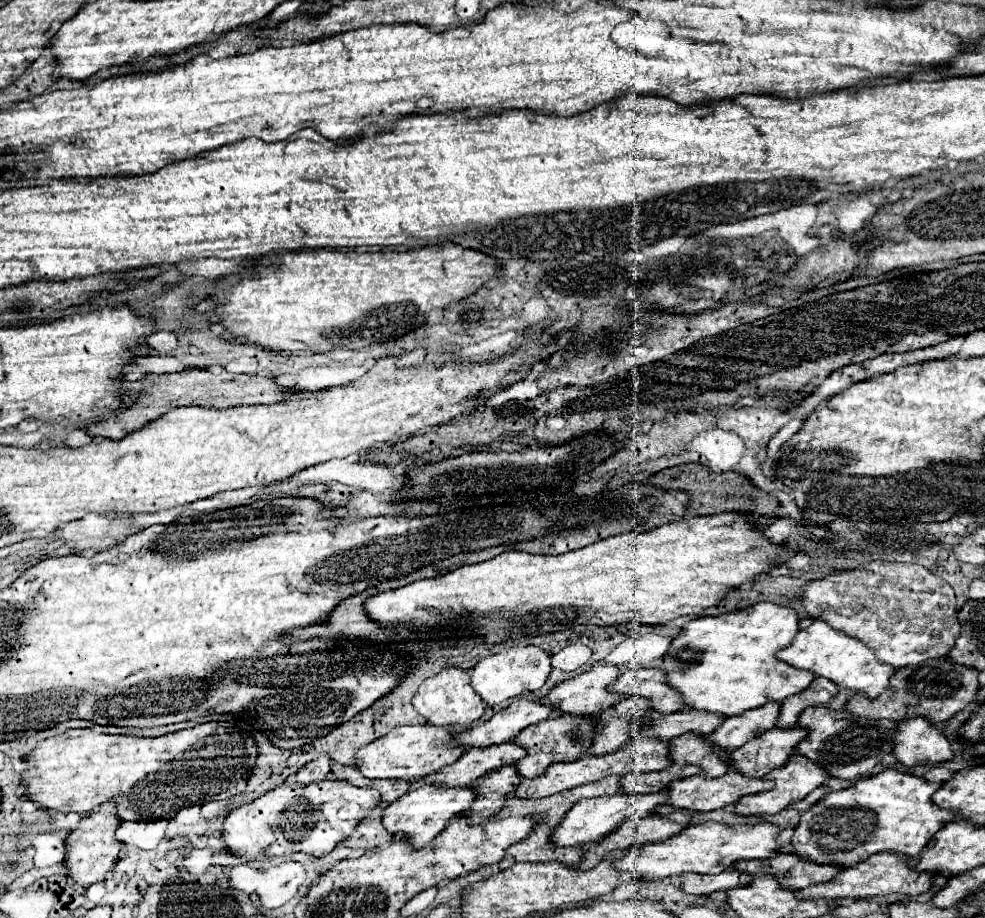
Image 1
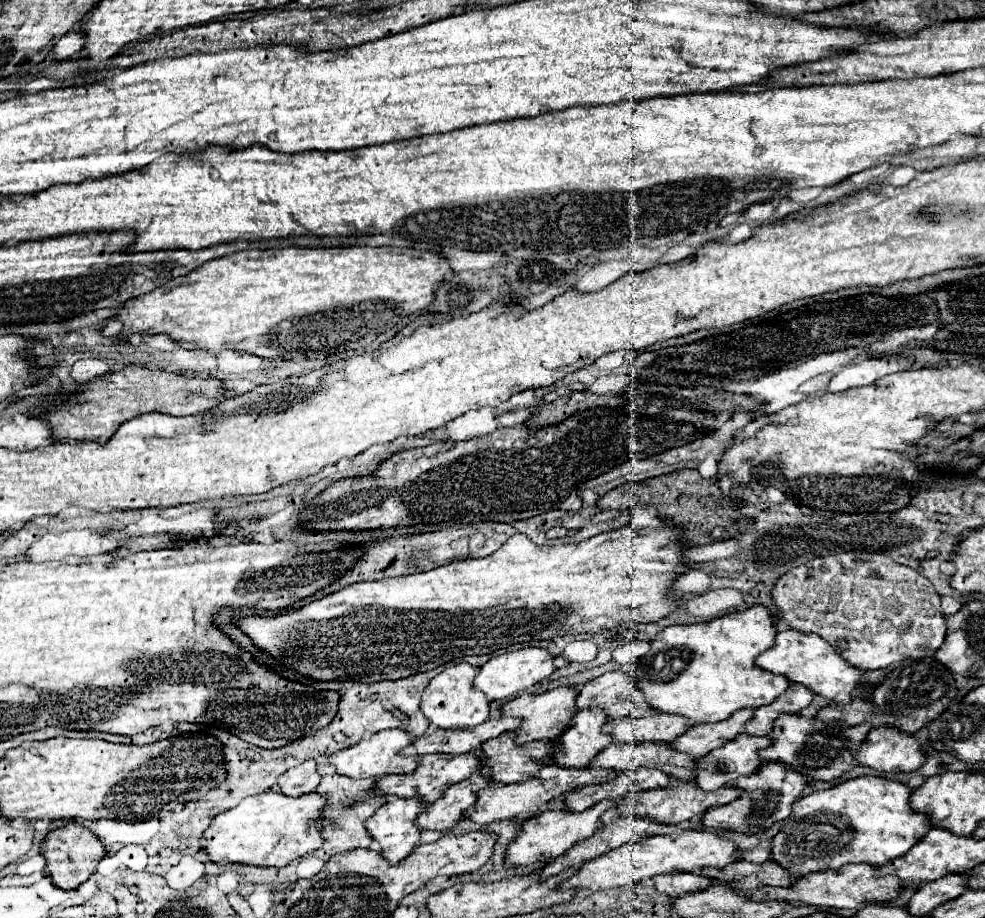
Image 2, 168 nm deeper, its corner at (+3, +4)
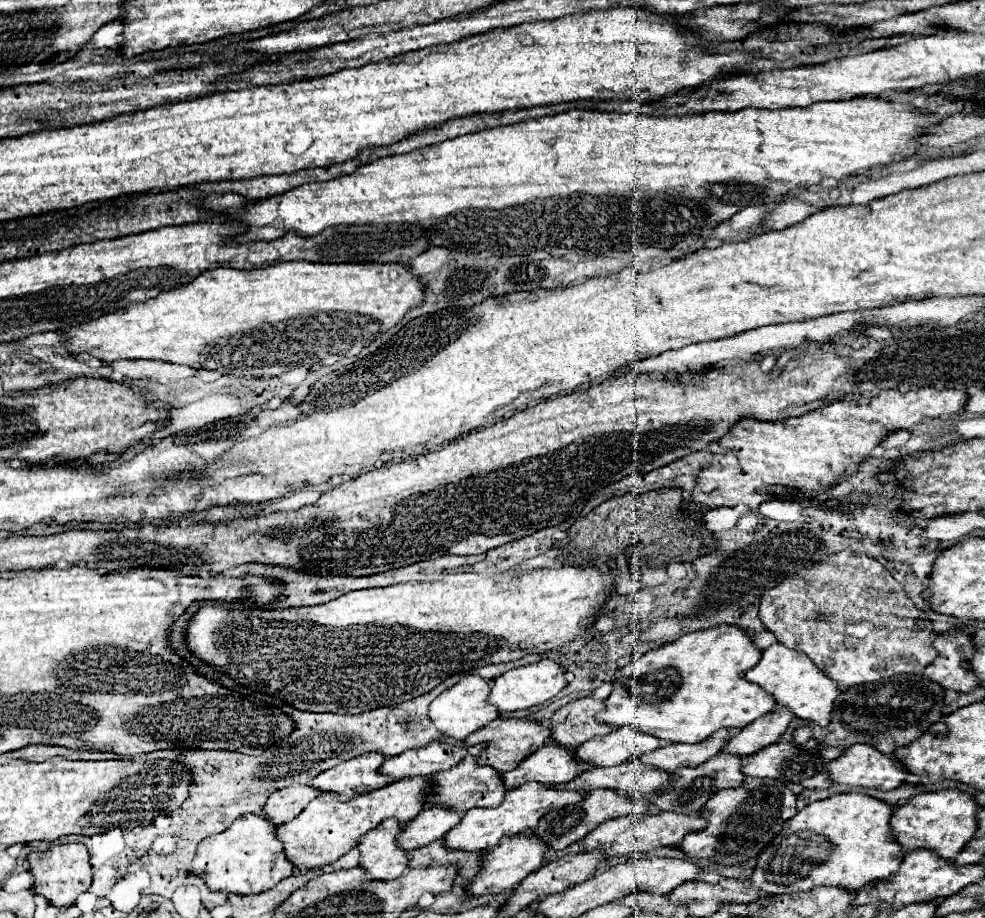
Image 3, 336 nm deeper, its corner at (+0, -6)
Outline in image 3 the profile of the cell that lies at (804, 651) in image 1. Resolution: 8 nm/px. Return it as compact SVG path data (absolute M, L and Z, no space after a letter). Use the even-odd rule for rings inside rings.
M778 642L772 644L770 648L766 648L762 652L762 658L758 660L758 664L754 668L750 668L748 672L744 672L742 678L762 686L776 700L778 706L790 710L796 718L806 720L810 726L814 726L814 724L828 726L834 698L840 694L836 682L826 678L826 674L822 674L804 652L790 650Z

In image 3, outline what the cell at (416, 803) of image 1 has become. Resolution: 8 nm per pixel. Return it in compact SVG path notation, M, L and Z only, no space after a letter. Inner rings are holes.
M384 820L380 826L376 826L374 830L370 830L368 834L364 834L364 838L360 838L358 842L358 850L360 850L360 868L364 868L364 880L394 880L398 878L404 870L406 870L406 852L402 848L396 846L396 836L400 832L400 826L396 820Z

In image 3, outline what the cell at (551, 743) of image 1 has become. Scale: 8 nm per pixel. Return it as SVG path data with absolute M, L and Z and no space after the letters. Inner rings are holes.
M466 756L454 768L432 774L430 788L426 790L424 802L434 804L434 806L452 806L452 810L456 810L456 812L466 812L474 806L482 806L482 808L498 806L502 802L504 794L506 794L506 788L502 784L500 774L490 766L478 766L474 756Z

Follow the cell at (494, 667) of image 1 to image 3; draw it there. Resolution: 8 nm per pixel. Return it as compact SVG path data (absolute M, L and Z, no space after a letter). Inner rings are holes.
M540 660L536 664L520 666L514 670L508 670L506 674L498 676L494 680L492 692L490 692L490 704L494 704L500 712L516 712L516 710L528 710L532 706L544 704L546 700L554 698L560 690L566 688L564 670L554 660Z

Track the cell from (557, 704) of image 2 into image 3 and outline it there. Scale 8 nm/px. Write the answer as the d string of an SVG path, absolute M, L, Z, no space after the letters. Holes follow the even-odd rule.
M496 718L494 722L490 722L486 728L470 734L466 740L462 740L462 746L476 746L476 744L486 744L486 750L476 758L480 762L480 766L492 766L496 772L504 774L512 768L516 768L528 754L536 752L542 744L546 744L546 740L550 738L550 726L544 724L536 724L524 718Z

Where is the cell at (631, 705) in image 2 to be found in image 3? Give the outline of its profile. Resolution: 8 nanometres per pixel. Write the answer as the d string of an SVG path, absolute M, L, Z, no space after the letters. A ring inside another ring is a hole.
M586 696L556 710L554 716L550 718L552 724L550 744L578 748L580 744L596 736L612 732L612 726L596 722L596 712L600 712L602 708L604 708L602 700L592 700Z

